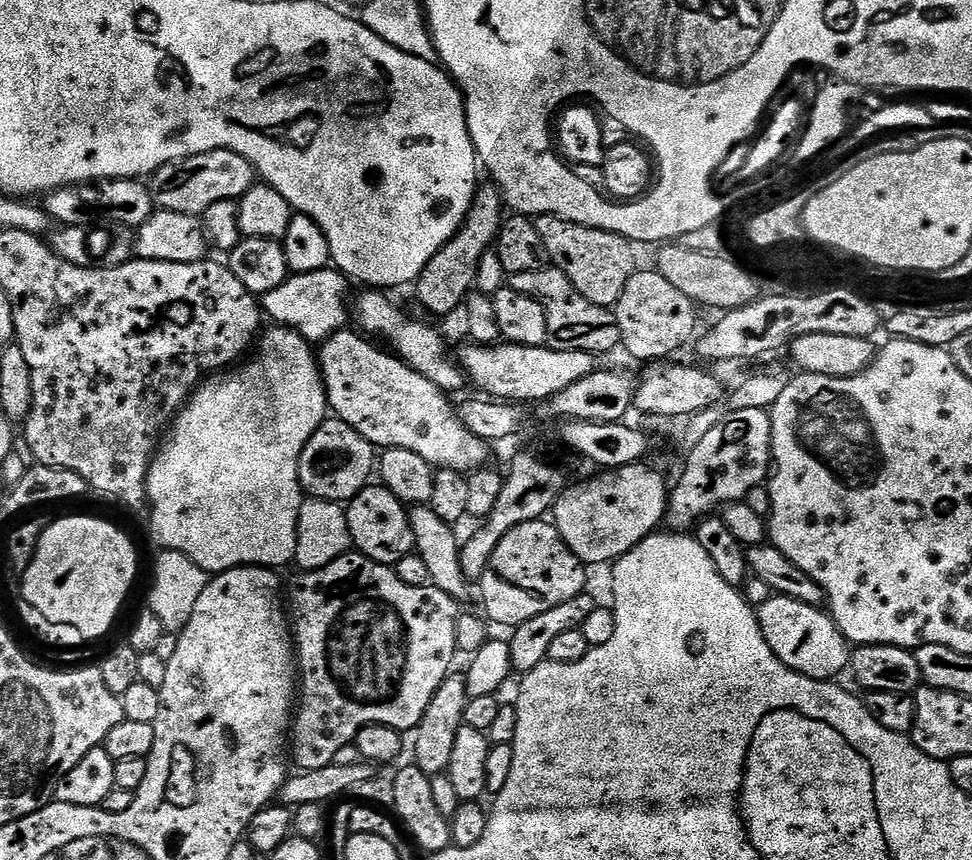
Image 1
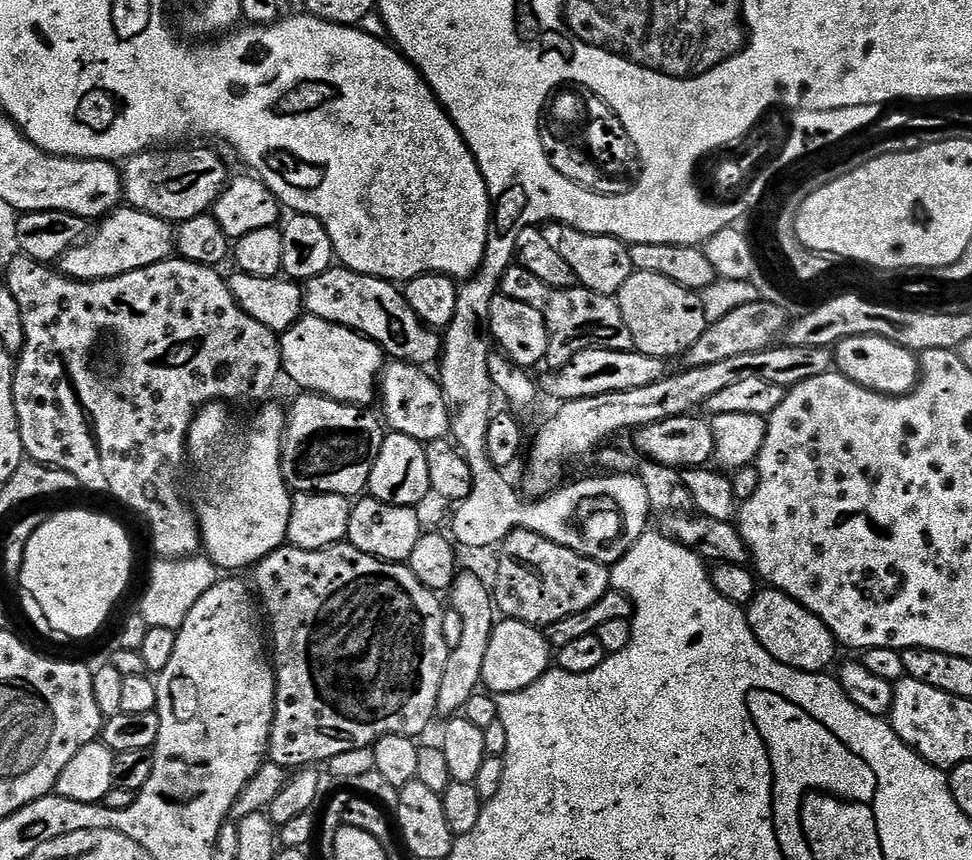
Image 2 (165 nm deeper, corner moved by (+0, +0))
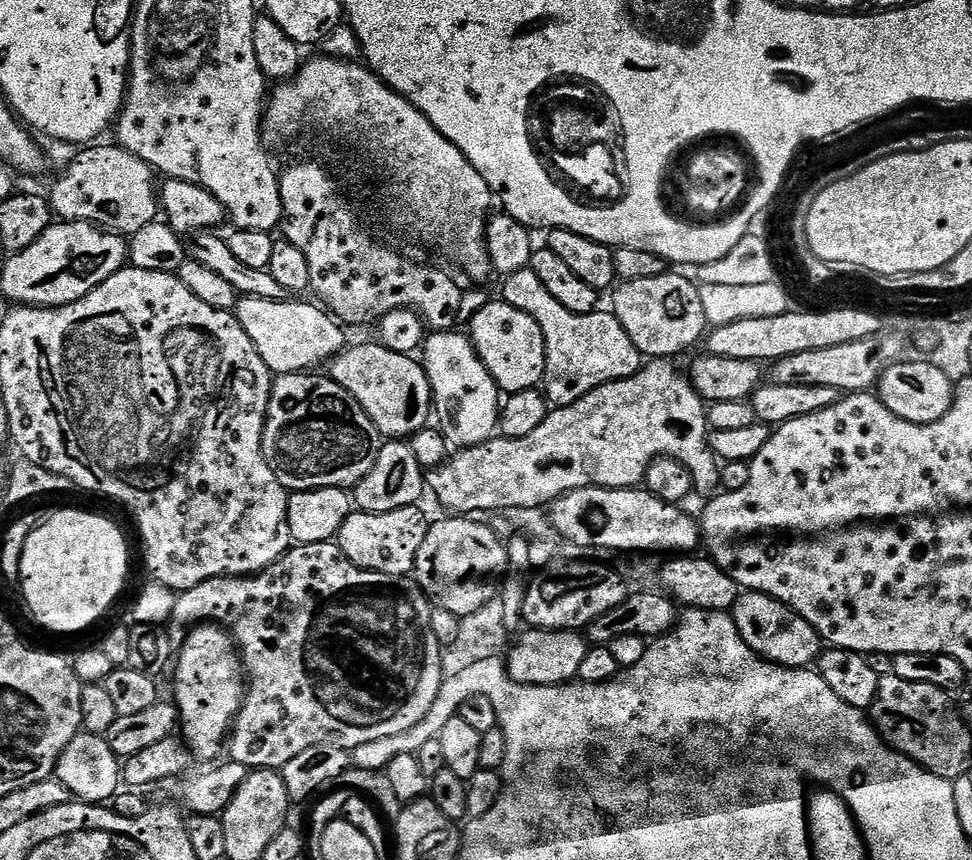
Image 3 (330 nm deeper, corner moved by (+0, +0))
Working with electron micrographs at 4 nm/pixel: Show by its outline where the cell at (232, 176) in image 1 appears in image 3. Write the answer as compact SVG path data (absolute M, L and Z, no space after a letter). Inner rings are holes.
M115 143L99 144L81 147L72 165L57 178L50 191L52 210L61 221L87 222L130 238L142 226L157 223L158 176L142 158Z

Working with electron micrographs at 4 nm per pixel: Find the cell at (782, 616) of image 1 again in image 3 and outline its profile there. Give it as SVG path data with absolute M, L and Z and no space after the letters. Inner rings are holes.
M741 591L736 604L730 613L734 623L738 626L738 634L759 656L772 664L780 664L784 668L807 668L819 661L822 651L820 635L790 606L773 596L761 592Z

